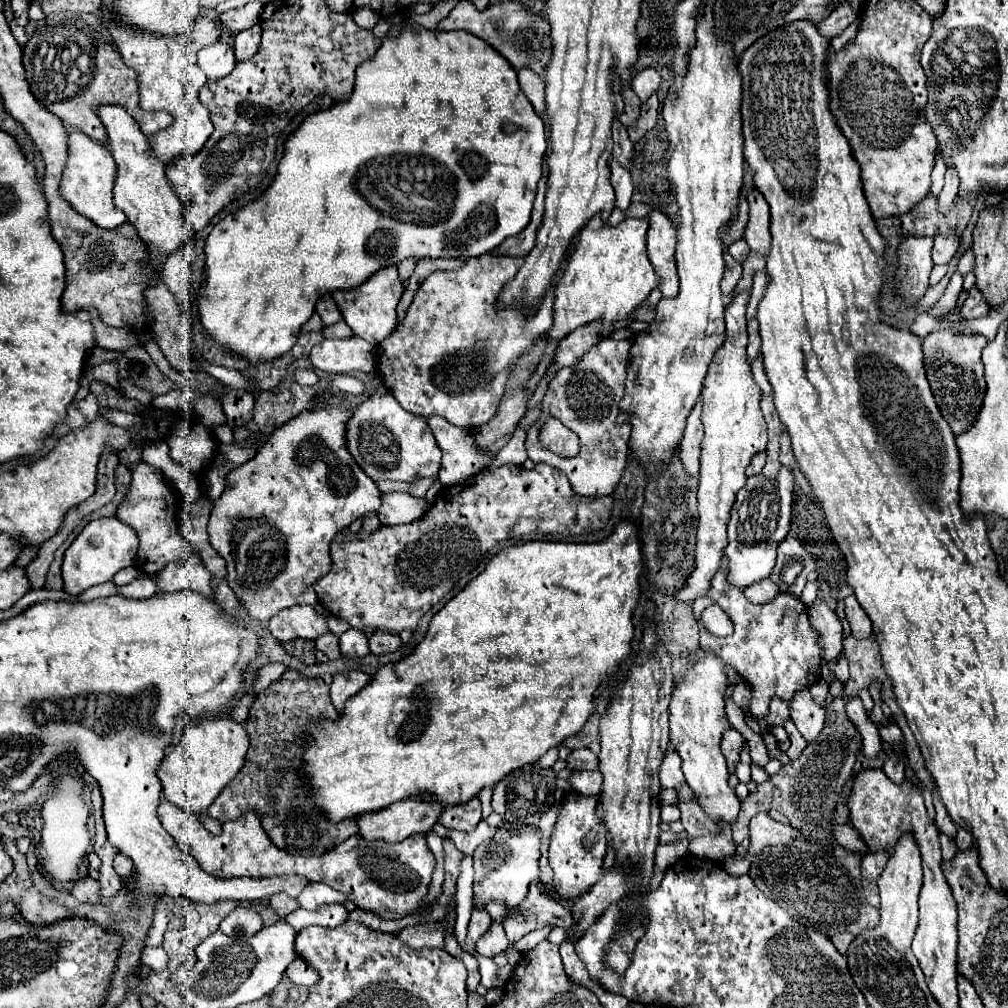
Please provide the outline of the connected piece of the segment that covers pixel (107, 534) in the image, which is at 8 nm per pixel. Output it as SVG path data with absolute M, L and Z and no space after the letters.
M101 517L89 521L79 533L79 537L65 551L65 561L63 561L65 591L71 595L79 595L93 585L111 581L117 571L131 567L135 563L137 549L139 549L139 539L137 531L131 525L119 521L117 517Z

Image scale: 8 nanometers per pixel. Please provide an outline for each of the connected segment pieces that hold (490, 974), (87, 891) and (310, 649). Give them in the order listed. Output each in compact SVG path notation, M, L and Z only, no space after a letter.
M483 955L476 956L479 961L480 984L487 989L497 989L499 987L499 967L495 965L493 958Z
M83 877L79 881L75 881L75 885L71 887L71 895L77 899L77 901L89 901L93 905L99 903L99 897L97 897L97 891L99 891L99 883L91 877Z
M291 639L291 641L283 643L283 647L287 649L287 653L297 657L305 665L313 665L315 663L315 653L317 653L315 641L309 641L309 639Z

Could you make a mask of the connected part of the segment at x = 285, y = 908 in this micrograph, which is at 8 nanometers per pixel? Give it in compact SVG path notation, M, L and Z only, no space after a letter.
M273 895L271 899L269 899L269 903L271 903L271 907L275 909L275 913L281 917L281 919L285 919L289 913L293 913L299 905L297 905L297 901L293 899L293 897L289 897L289 895Z

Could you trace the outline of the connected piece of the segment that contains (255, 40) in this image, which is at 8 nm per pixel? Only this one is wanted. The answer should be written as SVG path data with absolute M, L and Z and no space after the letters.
M253 25L251 29L241 31L235 37L235 61L241 63L251 59L257 53L259 43L261 43L261 25Z

